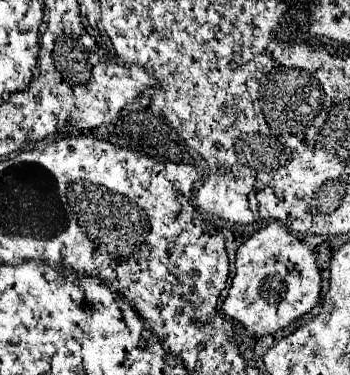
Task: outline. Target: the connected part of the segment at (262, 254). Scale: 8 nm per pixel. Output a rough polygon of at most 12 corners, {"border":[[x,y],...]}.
{"border":[[269,222],[239,246],[221,308],[249,336],[319,302],[313,248]]}

